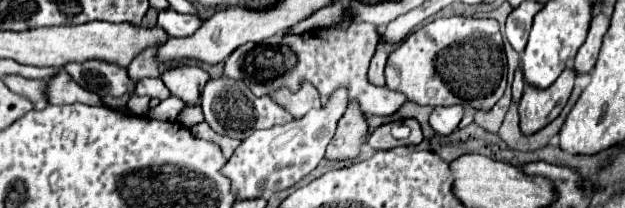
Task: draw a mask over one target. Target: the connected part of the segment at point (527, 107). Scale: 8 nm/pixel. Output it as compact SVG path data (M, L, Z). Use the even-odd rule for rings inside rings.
M568 67L546 89L526 85L524 95L518 103L522 133L526 133L526 135L536 133L538 129L546 127L550 121L554 121L560 115L560 111L564 109L570 93L572 93L574 79L576 79L576 71L572 67Z

